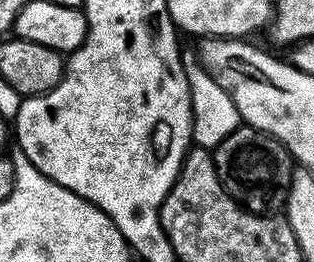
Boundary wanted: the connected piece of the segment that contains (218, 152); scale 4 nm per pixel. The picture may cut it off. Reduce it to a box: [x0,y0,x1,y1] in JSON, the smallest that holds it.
[212,125,294,215]

